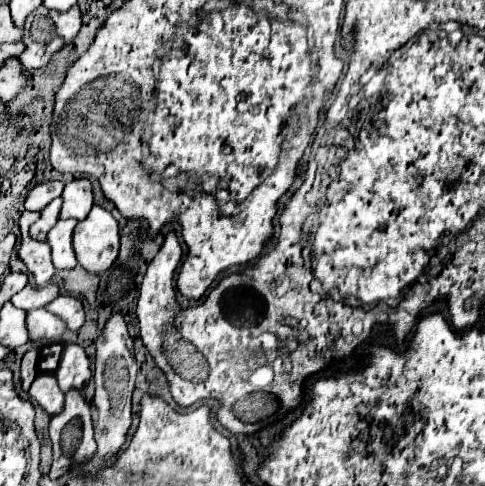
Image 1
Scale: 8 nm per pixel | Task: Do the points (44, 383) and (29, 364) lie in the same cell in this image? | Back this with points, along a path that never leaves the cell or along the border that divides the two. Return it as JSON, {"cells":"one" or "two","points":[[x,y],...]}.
{"cells":"two","points":[[28,392],[30,390],[31,384],[34,382],[34,379],[40,373]]}

